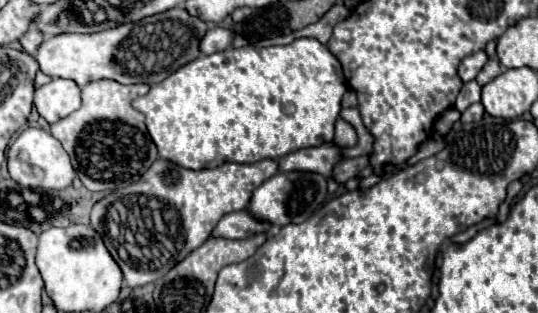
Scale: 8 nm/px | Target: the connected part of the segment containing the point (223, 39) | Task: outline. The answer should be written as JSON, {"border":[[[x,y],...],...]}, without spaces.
{"border":[[[210,27],[204,35],[204,39],[200,41],[200,51],[204,55],[212,55],[216,51],[224,51],[228,49],[230,41],[232,41],[234,33],[230,29],[222,29],[222,27]]]}

